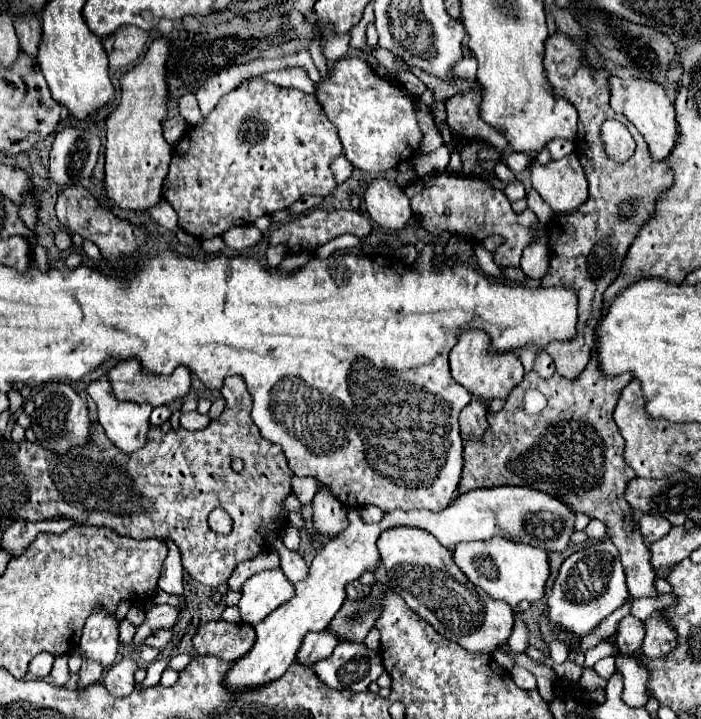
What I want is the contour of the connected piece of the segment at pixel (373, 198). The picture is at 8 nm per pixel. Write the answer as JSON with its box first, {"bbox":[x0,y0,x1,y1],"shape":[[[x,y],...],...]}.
{"bbox":[365,178,413,230],"shape":[[[377,178],[367,186],[365,204],[369,216],[389,230],[399,230],[413,218],[409,198],[395,182],[385,178]]]}

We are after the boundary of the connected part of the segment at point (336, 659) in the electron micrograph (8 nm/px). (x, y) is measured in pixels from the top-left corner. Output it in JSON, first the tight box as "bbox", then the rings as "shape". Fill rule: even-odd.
{"bbox":[311,642,385,692],"shape":[[[357,642],[339,644],[331,656],[311,664],[311,670],[329,688],[351,692],[365,692],[385,672],[379,652]]]}

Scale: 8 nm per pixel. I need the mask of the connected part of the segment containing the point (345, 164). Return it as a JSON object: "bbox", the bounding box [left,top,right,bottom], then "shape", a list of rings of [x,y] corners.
{"bbox":[331,154,353,184],"shape":[[[341,154],[339,158],[335,158],[335,160],[331,162],[331,172],[333,172],[333,176],[335,176],[335,182],[337,182],[337,184],[343,184],[343,182],[351,176],[353,166],[351,166],[349,160],[345,160],[345,156]]]}

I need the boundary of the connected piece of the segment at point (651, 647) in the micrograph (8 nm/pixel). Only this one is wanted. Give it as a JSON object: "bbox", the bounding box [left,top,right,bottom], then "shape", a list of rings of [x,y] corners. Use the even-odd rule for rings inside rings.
{"bbox":[643,612,677,658],"shape":[[[655,612],[645,622],[645,632],[647,634],[643,640],[643,652],[649,658],[665,656],[677,646],[677,632],[673,632],[673,628],[669,628],[669,624],[661,620],[661,612]]]}

